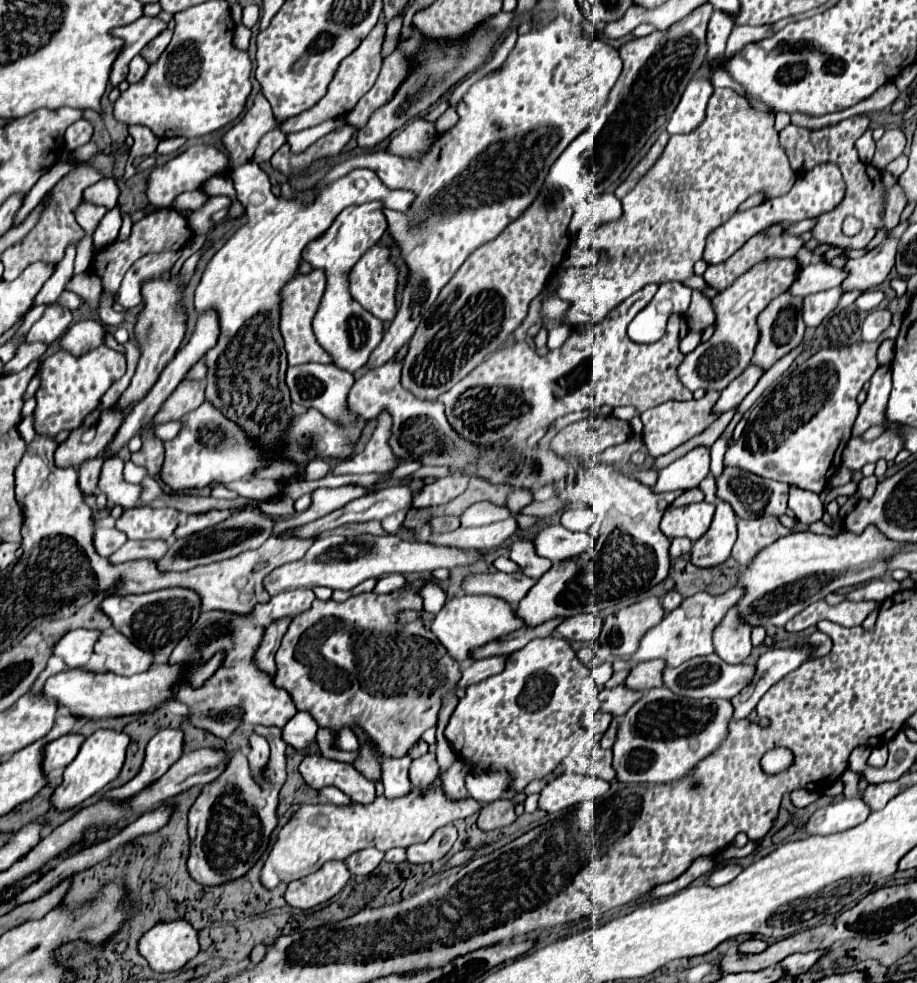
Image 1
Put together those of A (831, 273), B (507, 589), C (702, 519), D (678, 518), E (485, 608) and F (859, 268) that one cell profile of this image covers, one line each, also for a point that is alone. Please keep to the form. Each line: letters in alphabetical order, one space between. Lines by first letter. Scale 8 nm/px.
A
B
C D
E
F

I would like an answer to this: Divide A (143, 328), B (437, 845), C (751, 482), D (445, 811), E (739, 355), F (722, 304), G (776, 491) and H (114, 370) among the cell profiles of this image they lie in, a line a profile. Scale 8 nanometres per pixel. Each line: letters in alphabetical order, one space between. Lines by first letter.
A
B
C G
D
E F
H

